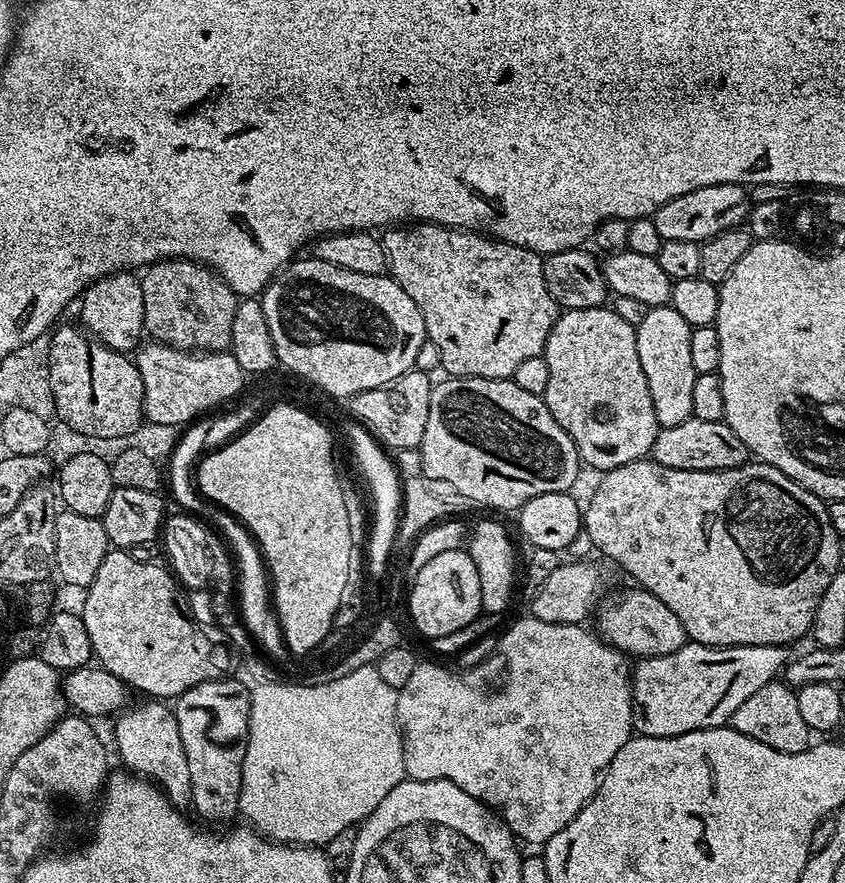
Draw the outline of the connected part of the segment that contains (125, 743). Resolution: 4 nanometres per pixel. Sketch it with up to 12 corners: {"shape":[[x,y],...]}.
{"shape":[[155,698],[115,717],[133,774],[173,804],[192,799],[175,711]]}

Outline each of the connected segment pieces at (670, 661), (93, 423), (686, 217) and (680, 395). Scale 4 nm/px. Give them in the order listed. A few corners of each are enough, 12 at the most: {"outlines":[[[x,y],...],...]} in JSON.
{"outlines":[[[685,642],[632,670],[641,736],[725,727],[790,659]],[[75,323],[51,333],[56,416],[94,438],[145,419],[135,359]],[[742,184],[670,198],[651,220],[662,240],[701,245],[739,228]],[[671,306],[635,325],[661,428],[693,419],[692,327]]]}

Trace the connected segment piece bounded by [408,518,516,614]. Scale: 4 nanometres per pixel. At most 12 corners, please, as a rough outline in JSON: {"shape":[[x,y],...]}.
{"shape":[[444,520],[418,536],[409,569],[462,549],[478,566],[481,608],[504,614],[516,552],[503,526]]}

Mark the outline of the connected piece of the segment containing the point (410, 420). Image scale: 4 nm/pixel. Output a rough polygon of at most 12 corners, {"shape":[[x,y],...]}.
{"shape":[[403,372],[347,401],[385,449],[419,449],[433,381]]}

